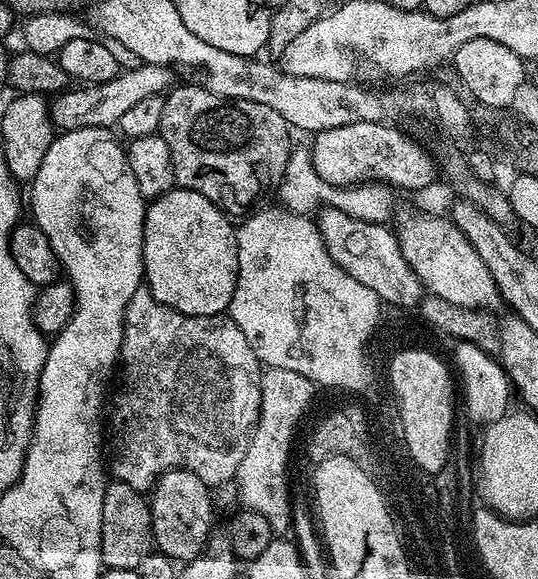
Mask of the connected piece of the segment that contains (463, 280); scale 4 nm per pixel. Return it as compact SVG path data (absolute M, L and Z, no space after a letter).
M405 212L396 217L395 235L397 242L403 250L403 258L407 260L411 266L411 270L424 274L423 278L432 288L437 288L441 296L449 296L447 302L455 302L455 306L463 306L464 308L480 308L482 310L492 309L493 303L498 303L499 293L495 278L491 278L491 274L487 270L487 266L483 262L483 258L479 258L479 254L475 254L475 246L471 246L471 242L467 242L467 238L463 235L453 221L441 216L428 216L425 212Z

